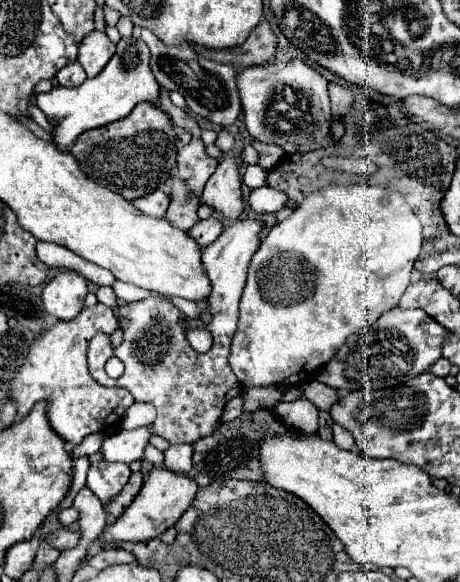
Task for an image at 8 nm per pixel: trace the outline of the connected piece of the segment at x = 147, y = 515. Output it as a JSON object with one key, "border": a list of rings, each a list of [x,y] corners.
{"border":[[[153,467],[149,471],[149,477],[145,479],[143,489],[133,499],[133,503],[127,507],[127,511],[115,521],[115,525],[105,527],[99,541],[149,541],[153,537],[159,537],[165,529],[173,527],[175,521],[189,509],[197,495],[199,485],[195,479],[187,473],[175,473],[167,467]]]}

